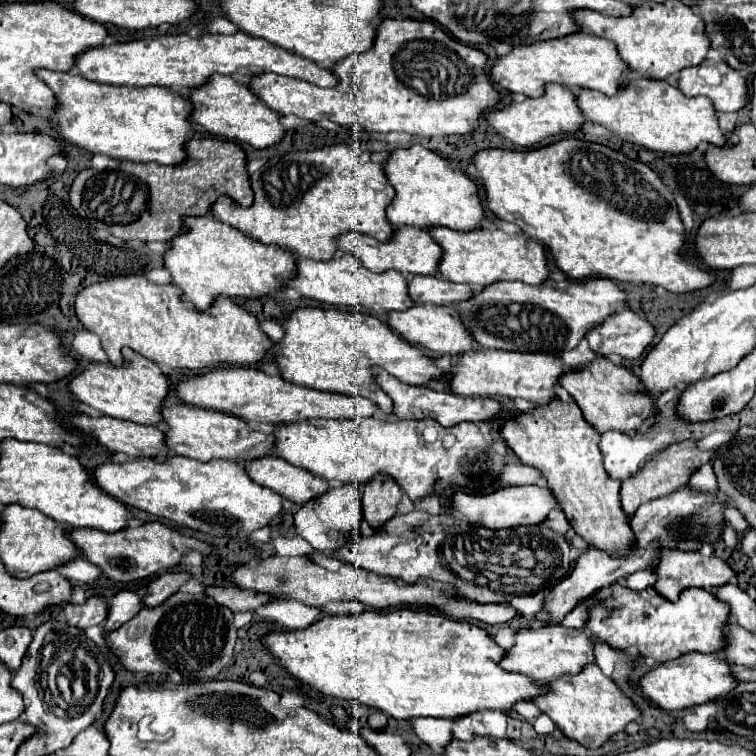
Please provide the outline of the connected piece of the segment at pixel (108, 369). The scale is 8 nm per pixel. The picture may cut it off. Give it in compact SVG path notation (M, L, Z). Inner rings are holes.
M123 349L123 357L129 359L129 365L115 367L115 365L101 365L91 363L83 373L77 373L69 389L71 393L85 405L101 411L103 415L133 421L137 425L161 425L163 423L163 403L171 391L169 377L161 371L161 367L131 349Z

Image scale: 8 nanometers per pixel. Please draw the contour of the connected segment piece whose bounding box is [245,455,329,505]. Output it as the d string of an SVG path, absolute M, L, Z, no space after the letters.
M275 455L249 461L245 463L245 469L255 483L273 489L275 493L297 505L305 505L307 501L321 497L329 489L329 485L321 477Z

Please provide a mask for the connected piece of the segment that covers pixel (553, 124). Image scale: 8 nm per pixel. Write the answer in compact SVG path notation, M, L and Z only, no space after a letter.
M547 85L547 93L537 99L525 99L523 103L511 103L505 109L493 109L487 113L487 121L511 143L537 149L541 145L551 143L553 139L561 139L565 135L573 135L583 129L587 123L585 115L577 105L577 93L563 85Z

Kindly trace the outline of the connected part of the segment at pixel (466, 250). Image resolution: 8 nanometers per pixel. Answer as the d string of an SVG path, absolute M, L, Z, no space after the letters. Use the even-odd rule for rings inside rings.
M433 227L427 231L445 251L439 263L439 273L453 283L485 287L497 281L523 281L529 285L541 285L549 279L545 247L527 235L509 235L501 229L475 229L463 233L447 227Z

